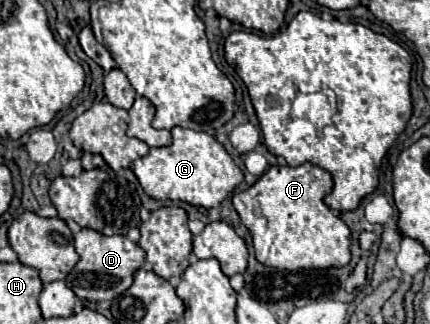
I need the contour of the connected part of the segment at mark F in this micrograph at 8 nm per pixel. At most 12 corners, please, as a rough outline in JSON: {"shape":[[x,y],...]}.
{"shape":[[271,166],[233,206],[261,264],[341,268],[331,174]]}

